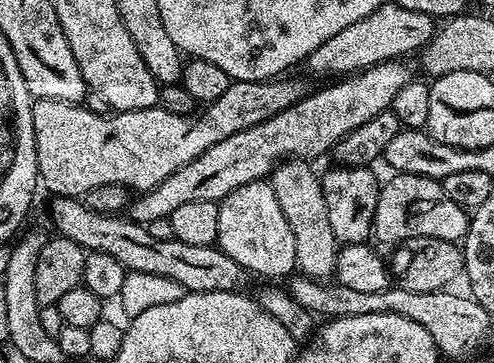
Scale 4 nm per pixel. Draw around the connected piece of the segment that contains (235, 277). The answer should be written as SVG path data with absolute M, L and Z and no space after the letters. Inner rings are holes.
M52 196L52 224L59 235L78 242L88 252L110 254L118 258L128 272L162 274L162 278L174 278L185 292L234 292L243 289L246 273L234 258L230 258L219 246L190 246L190 242L178 239L154 238L143 224L136 224L127 215L107 216L98 214L75 196Z

